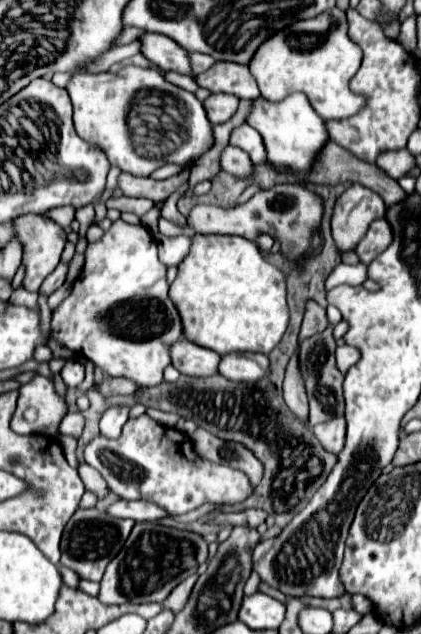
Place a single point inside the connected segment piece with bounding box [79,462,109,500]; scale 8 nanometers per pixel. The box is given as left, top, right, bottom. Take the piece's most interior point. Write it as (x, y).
(91, 478)

